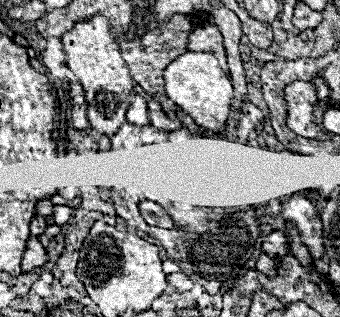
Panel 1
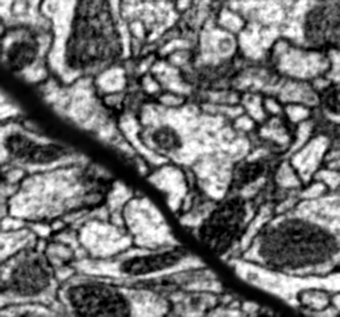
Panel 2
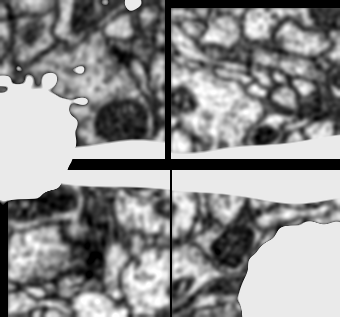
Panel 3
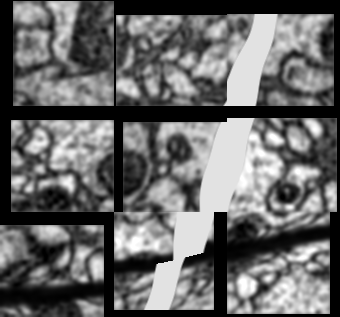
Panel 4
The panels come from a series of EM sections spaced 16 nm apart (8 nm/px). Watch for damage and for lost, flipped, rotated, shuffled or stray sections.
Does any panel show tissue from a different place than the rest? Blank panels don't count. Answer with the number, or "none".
1

